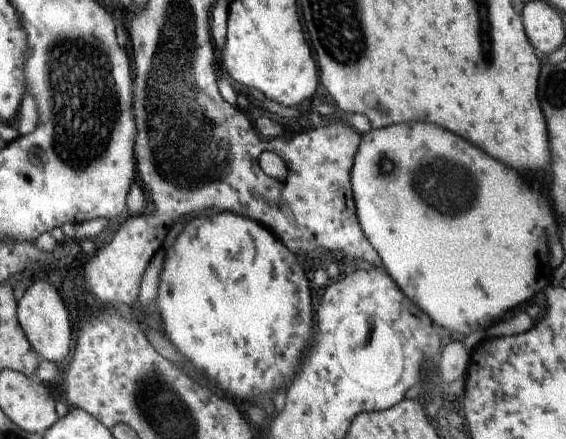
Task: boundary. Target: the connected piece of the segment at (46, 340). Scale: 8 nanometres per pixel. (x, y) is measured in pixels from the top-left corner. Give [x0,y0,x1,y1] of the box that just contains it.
[17,282,72,365]

